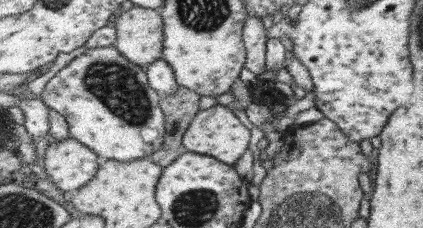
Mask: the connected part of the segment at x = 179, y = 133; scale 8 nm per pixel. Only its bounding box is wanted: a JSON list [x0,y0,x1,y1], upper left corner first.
[151,86,201,168]

